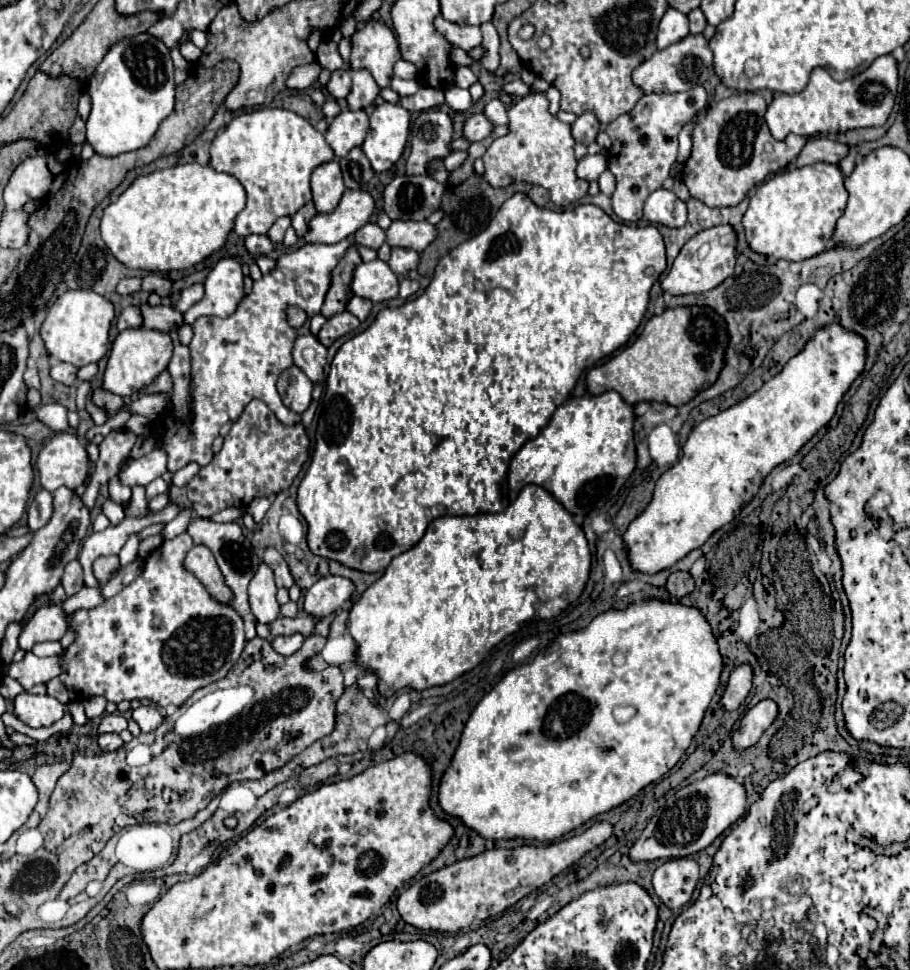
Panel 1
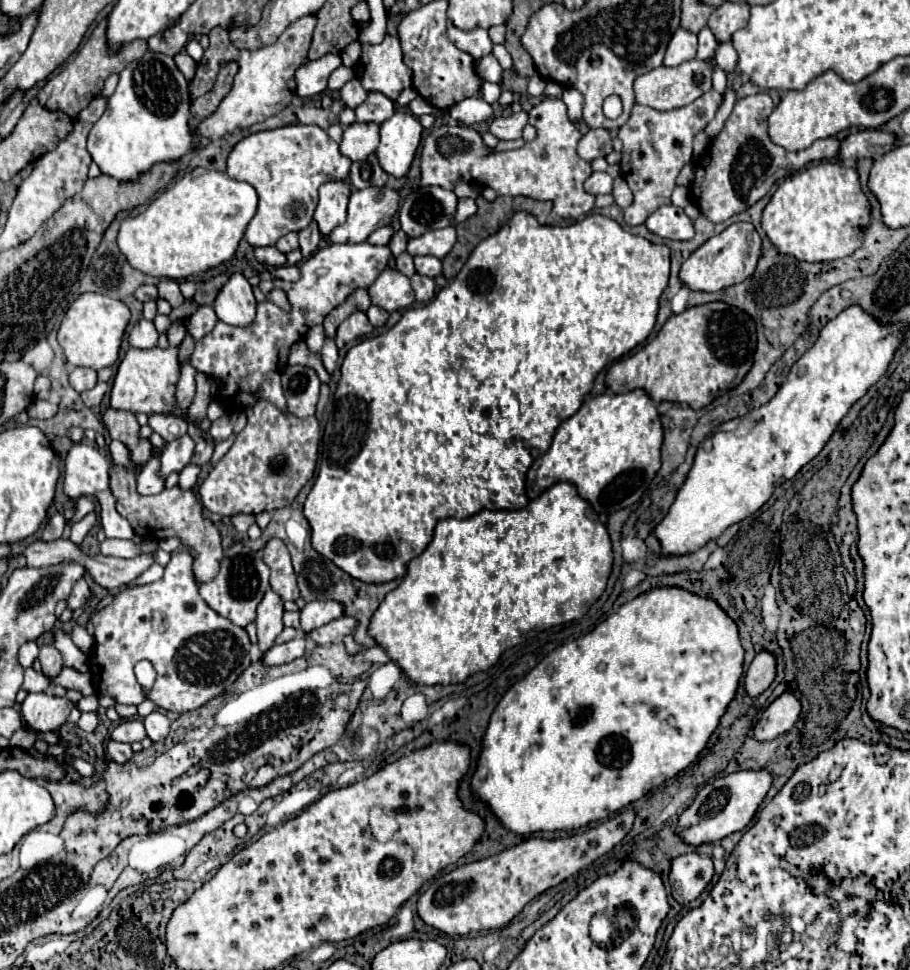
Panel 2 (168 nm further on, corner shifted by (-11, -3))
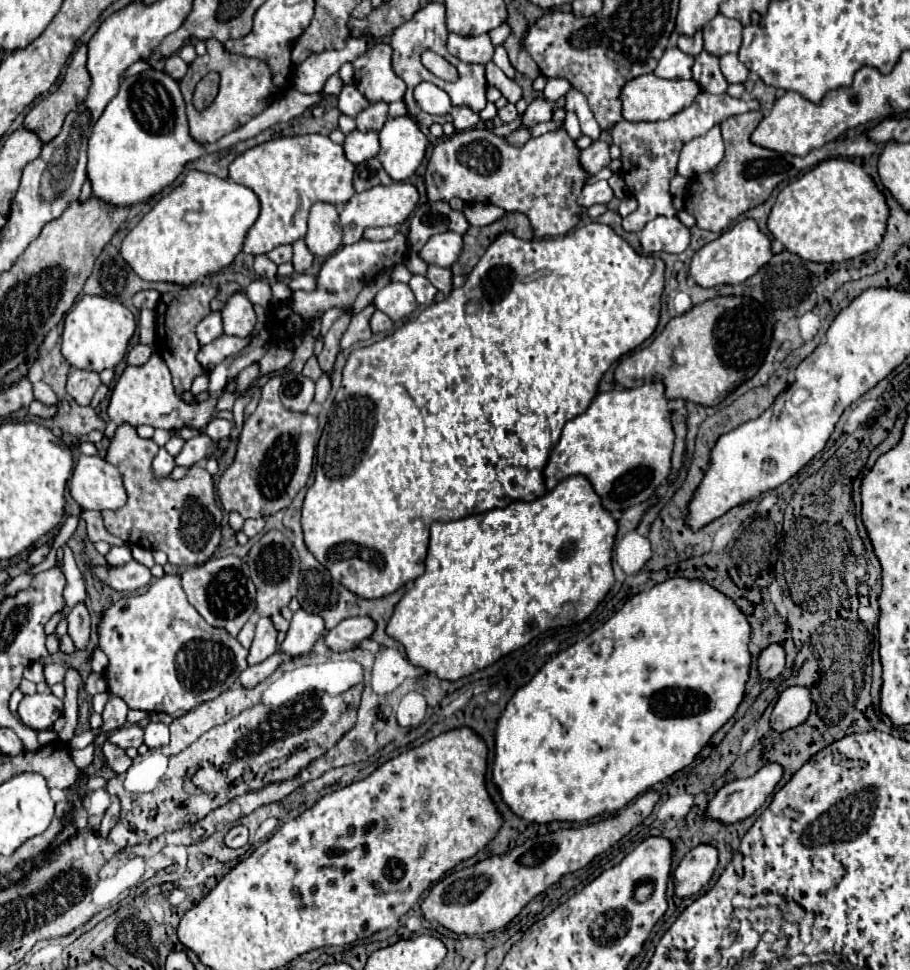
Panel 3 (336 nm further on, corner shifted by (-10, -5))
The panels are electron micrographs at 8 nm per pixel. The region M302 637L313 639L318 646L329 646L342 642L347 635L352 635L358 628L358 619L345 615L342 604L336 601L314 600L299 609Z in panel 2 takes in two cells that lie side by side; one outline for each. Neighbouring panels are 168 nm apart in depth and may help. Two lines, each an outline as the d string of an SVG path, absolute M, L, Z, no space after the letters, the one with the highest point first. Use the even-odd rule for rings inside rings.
M314 600L307 602L304 608L299 609L299 614L300 626L298 631L302 637L305 637L310 631L343 617L345 609L341 603L336 601Z
M344 614L343 617L310 631L307 637L313 639L318 646L327 647L331 643L342 642L347 635L352 635L357 631L358 623L358 619Z

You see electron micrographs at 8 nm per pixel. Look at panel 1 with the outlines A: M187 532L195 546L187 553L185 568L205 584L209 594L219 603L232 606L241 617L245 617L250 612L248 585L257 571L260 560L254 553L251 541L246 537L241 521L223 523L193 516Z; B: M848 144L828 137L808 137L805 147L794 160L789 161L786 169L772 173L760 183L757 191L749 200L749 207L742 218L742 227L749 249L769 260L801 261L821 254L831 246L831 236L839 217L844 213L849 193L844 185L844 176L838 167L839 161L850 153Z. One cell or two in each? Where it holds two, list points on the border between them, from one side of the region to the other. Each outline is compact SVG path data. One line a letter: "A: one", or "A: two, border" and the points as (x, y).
A: two, border (195, 546), (197, 544), (204, 545), (214, 557), (224, 581), (232, 589), (230, 604)
B: two, border (837, 165), (827, 161), (817, 161), (800, 167), (786, 169)

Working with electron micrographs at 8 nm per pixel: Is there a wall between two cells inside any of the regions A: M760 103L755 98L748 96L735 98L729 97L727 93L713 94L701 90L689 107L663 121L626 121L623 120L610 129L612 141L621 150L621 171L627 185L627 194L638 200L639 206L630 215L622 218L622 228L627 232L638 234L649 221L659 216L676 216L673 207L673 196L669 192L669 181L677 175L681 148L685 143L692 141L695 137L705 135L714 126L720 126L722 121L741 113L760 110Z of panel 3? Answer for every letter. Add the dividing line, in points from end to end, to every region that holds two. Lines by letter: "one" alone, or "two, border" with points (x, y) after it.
A: one

